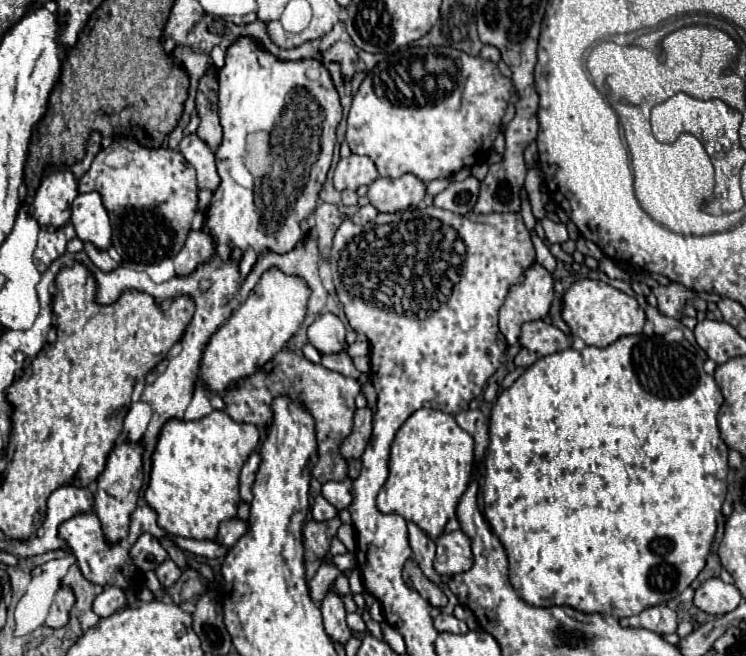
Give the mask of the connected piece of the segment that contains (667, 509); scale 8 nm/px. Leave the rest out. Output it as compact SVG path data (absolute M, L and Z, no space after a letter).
M623 336L607 348L585 346L583 350L567 348L549 354L531 364L511 388L503 390L491 408L489 446L485 456L483 502L485 518L495 536L501 540L509 558L509 580L521 600L531 606L571 606L587 614L609 614L613 618L635 616L645 608L665 604L677 598L705 568L717 529L717 517L727 496L727 454L729 448L719 436L717 412L723 394L713 376L705 374L703 364L685 346L667 342L663 336Z

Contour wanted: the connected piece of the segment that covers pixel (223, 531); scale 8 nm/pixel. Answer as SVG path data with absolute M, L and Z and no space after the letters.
M239 518L221 522L221 526L217 528L215 542L221 542L221 546L225 546L225 548L233 548L235 542L245 534L245 530L247 530L247 522L239 520Z

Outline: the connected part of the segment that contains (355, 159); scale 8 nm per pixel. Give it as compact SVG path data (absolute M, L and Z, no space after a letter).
M351 154L349 158L341 158L335 166L333 186L337 190L357 190L361 184L369 186L377 178L379 174L371 158Z

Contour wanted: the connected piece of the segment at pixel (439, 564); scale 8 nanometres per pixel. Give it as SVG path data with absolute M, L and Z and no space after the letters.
M449 532L441 534L437 540L437 554L433 560L433 568L441 576L453 576L469 570L473 566L473 554L471 554L471 542L469 538L461 532Z

